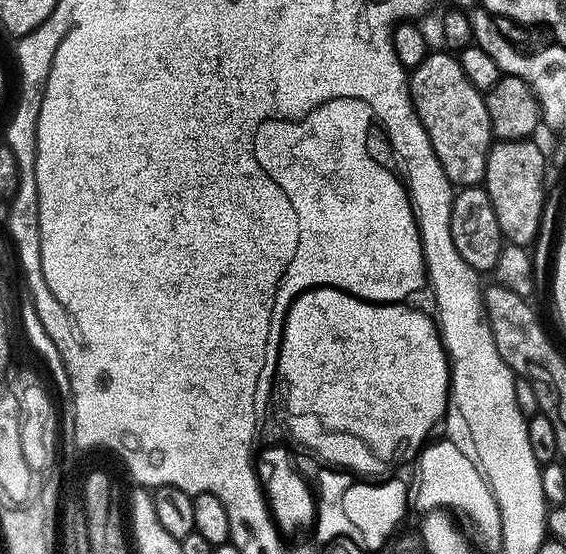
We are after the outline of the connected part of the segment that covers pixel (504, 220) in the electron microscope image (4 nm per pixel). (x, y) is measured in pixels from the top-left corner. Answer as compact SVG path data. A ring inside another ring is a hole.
M531 138L525 140L500 140L492 143L491 152L487 155L487 178L485 187L489 198L493 202L493 214L497 214L497 226L501 226L501 234L504 241L509 244L516 244L522 248L534 245L541 218L543 217L543 206L545 203L545 168L549 165L549 160L542 156L541 151Z

